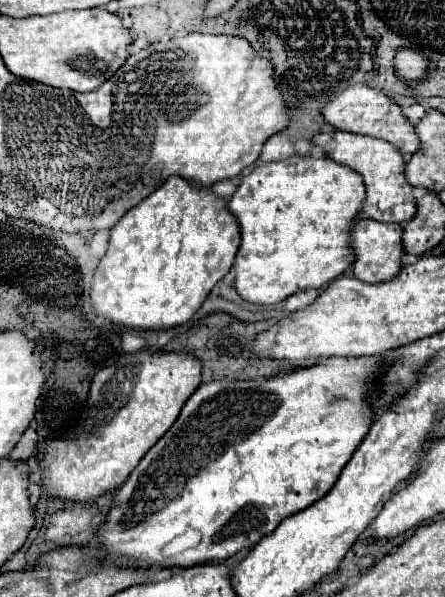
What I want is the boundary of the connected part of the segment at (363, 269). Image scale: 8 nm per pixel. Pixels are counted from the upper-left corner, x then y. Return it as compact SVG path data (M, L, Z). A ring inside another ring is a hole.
M362 220L362 226L356 226L350 234L352 238L352 250L356 254L356 262L352 264L354 276L360 278L362 282L388 282L392 276L398 276L402 268L402 256L404 256L404 246L402 246L402 226L400 224L384 224L376 220Z

